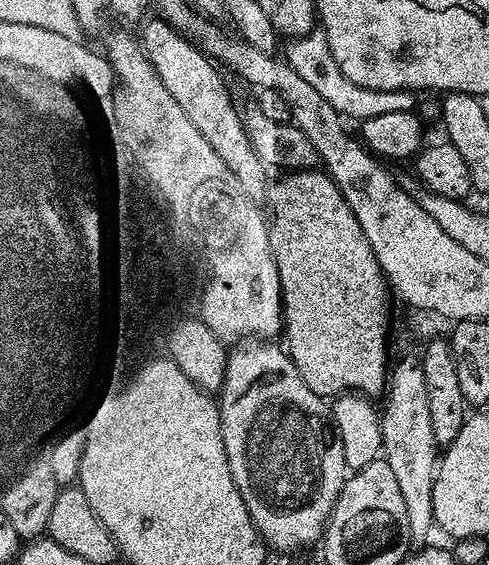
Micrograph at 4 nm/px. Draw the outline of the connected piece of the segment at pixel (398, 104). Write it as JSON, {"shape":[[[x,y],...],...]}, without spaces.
{"shape":[[[315,27],[308,34],[291,40],[287,46],[289,47],[284,52],[284,57],[289,66],[295,69],[305,82],[311,84],[322,99],[328,101],[344,119],[355,119],[361,123],[368,117],[376,117],[377,114],[408,111],[413,108],[413,96],[409,92],[364,89],[363,86],[356,85],[354,81],[344,77],[344,73],[331,55],[331,50],[328,49],[327,35],[320,27]]]}

